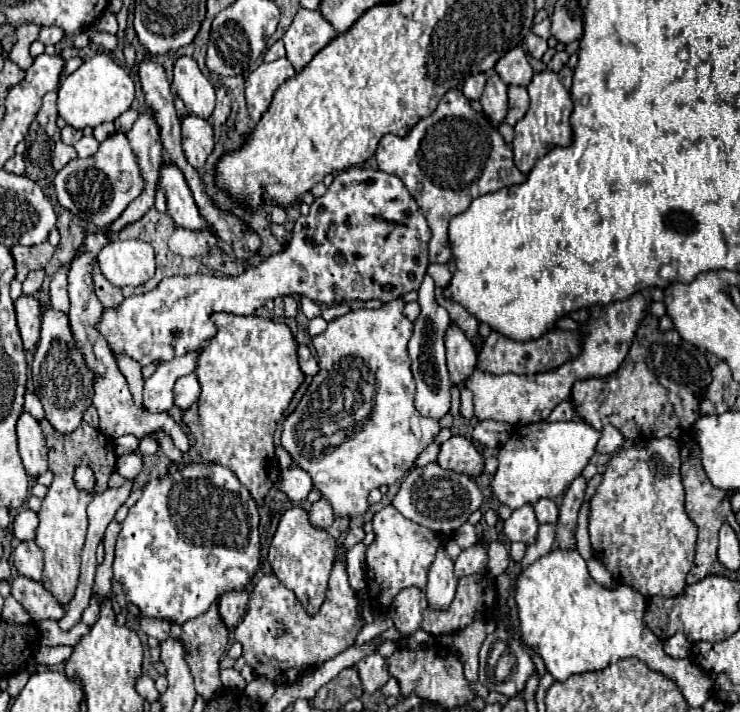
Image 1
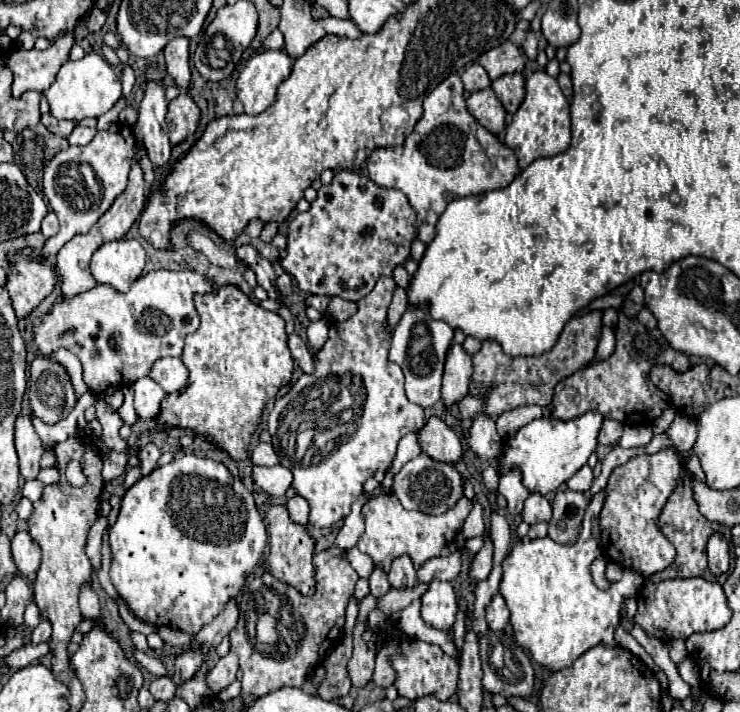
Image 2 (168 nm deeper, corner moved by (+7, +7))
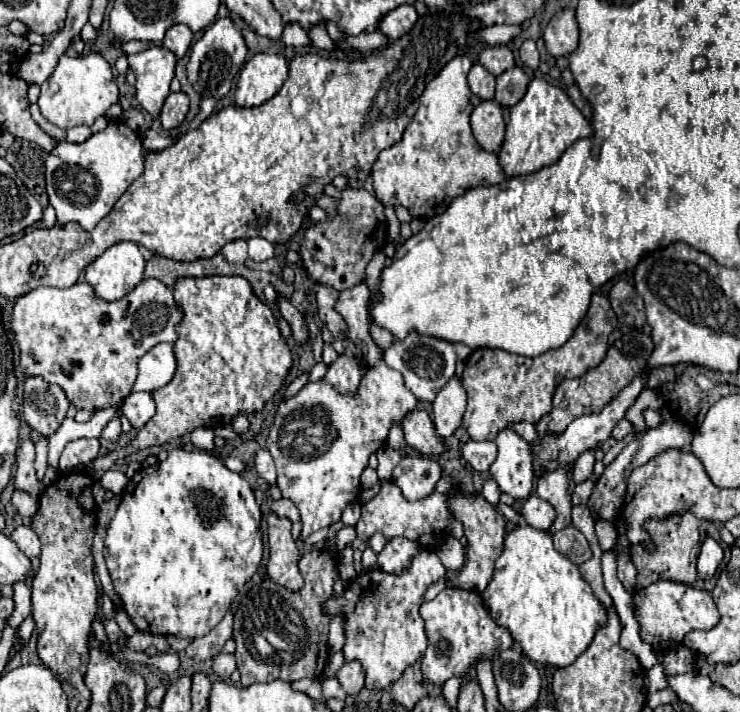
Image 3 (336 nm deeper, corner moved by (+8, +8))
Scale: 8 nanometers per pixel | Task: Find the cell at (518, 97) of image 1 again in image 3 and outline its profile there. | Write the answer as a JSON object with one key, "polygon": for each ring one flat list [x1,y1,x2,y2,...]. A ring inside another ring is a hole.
{"polygon":[[512,67,496,77,496,97,494,99,502,107,510,109,524,97,528,83,530,83,530,77,520,67]]}

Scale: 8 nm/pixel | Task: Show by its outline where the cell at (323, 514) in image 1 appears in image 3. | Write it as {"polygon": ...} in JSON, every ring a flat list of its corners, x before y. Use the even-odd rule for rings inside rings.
{"polygon":[[278,499,278,501,274,501,272,503,272,511,276,515,280,515,280,517,288,517,292,523,300,521,300,511,298,511,298,507,290,499]]}

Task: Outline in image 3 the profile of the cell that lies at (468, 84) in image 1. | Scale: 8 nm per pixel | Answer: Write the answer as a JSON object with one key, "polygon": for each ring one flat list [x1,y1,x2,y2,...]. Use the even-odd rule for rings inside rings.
{"polygon":[[472,65,468,73,468,85,480,99,494,99,494,77,480,65]]}

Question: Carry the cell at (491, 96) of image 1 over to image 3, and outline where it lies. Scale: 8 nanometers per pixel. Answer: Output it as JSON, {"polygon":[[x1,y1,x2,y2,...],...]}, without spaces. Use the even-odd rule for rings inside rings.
{"polygon":[[494,99,482,101,480,105,474,107,470,125,482,149,494,153,500,151,500,145,504,141,504,117,502,117,502,107]]}

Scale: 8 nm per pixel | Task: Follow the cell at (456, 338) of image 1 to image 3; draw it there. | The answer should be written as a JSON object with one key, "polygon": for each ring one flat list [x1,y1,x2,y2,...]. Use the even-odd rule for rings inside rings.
{"polygon":[[454,375,436,395,434,399,434,425,442,439,450,437,462,423,462,415,466,409,466,391,462,379]]}

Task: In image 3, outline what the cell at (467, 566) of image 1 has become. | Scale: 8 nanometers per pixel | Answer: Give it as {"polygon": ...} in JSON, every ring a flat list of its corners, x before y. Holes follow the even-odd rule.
{"polygon":[[420,551,408,571,402,575,390,575,380,569,364,571,358,575,340,597,332,597,324,603,328,615,342,613,346,625,346,645,344,657,346,661,358,659,366,671,366,687,382,691,390,687,408,665,416,663,422,655,424,647,428,647,428,637,424,631,424,621,420,619,418,605,422,603,422,595,428,585,444,579,446,567,440,563,436,553]]}

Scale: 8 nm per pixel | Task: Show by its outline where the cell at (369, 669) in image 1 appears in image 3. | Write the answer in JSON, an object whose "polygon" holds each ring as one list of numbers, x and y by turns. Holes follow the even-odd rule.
{"polygon":[[356,659,344,663,344,665,340,667,340,671,336,673,336,677,338,677,340,685,344,687,344,691,346,691,348,695,358,695,360,689,364,687,364,679,366,679,362,663,356,661]]}

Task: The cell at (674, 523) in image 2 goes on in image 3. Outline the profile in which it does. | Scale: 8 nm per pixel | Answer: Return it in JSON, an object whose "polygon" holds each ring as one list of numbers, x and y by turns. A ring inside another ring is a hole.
{"polygon":[[684,511,682,515,676,513,676,515,670,515,670,517,660,519,660,521,654,521,654,519,646,521,644,529,650,533,652,541,656,543,656,551,650,553,642,545,630,547,630,557,632,557,636,571,638,571,636,585,648,587,648,585,652,585,654,581,660,581,660,579,670,579,670,581,692,585,698,579,696,565,692,563,692,553,700,543,698,527,700,527,700,521,690,511]]}

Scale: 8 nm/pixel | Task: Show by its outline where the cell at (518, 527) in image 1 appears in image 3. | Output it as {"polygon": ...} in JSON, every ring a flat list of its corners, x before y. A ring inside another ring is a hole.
{"polygon":[[510,429,498,433,496,445,498,457,490,467,492,479,502,493,508,493,514,499,528,499,534,481,530,445]]}

